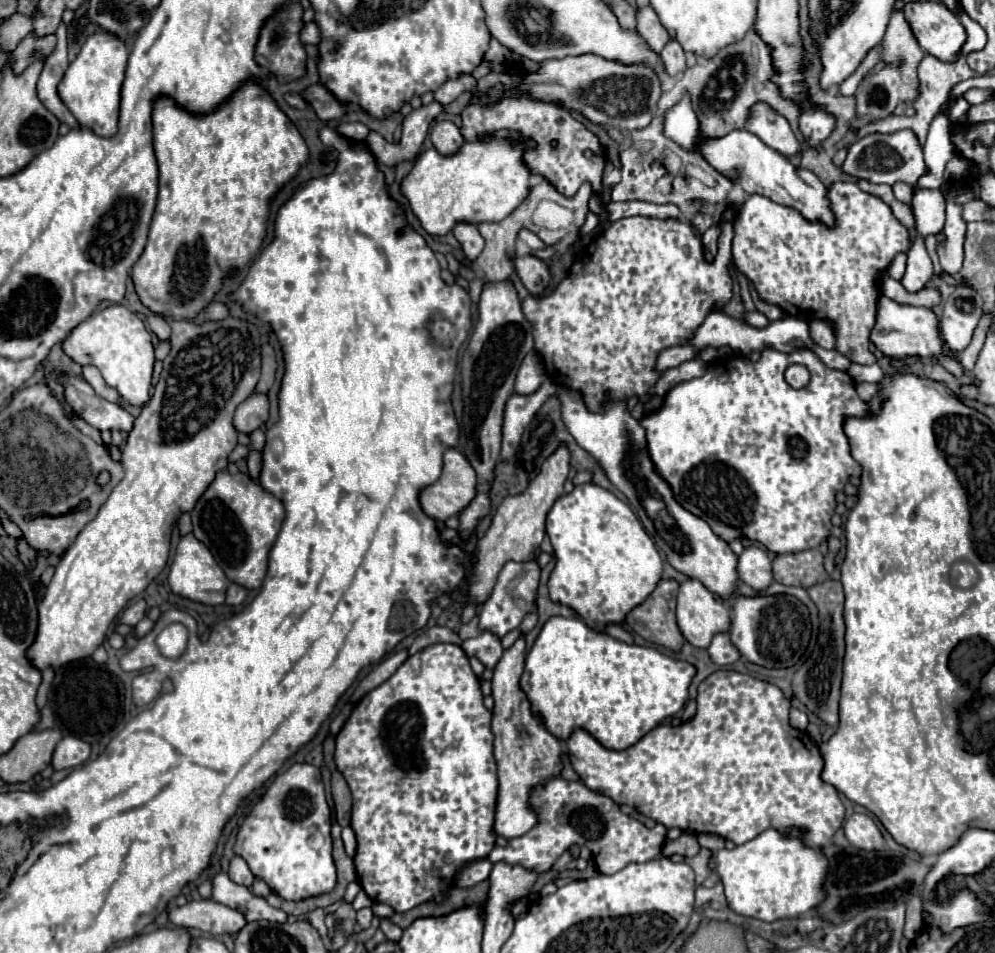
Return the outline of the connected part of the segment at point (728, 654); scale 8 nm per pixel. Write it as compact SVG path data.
M717 633L711 641L711 645L707 647L707 651L717 665L731 665L739 659L739 651L737 651L737 647L733 647L727 633Z

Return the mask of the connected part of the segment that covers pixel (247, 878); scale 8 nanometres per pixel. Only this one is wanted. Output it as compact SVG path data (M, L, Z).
M233 857L231 863L229 863L229 877L239 883L239 885L245 885L245 887L251 887L253 883L253 873L249 871L247 863L241 859L241 857Z

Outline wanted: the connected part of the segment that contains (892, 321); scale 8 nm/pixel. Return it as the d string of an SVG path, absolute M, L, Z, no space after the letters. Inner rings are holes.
M881 295L877 305L877 323L871 331L871 341L877 349L881 349L889 357L931 357L935 359L943 369L947 369L955 377L963 377L965 369L959 363L957 357L951 357L945 353L945 343L939 333L939 319L933 309L927 307L905 307L899 303L893 303L891 299L885 299Z

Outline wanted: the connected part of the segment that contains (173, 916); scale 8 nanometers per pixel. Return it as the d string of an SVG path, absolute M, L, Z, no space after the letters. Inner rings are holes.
M211 899L191 901L183 907L175 907L175 909L171 909L169 919L175 925L195 927L195 929L201 929L215 937L239 933L247 925L245 915L241 915L239 911L235 911L231 907L215 903Z

